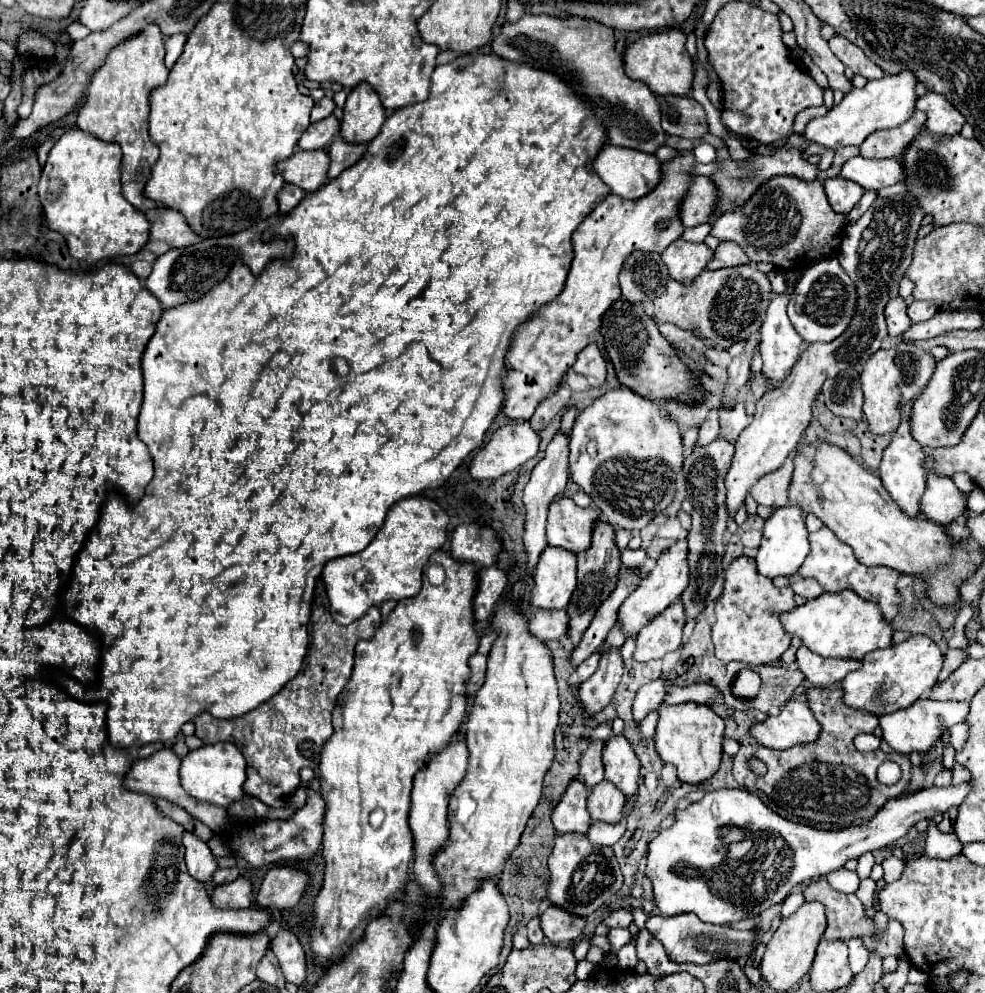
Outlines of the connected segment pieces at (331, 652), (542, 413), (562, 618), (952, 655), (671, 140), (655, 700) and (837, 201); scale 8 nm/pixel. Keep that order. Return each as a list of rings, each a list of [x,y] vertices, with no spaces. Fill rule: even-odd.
[[[322,580],[316,584],[314,606],[312,606],[312,622],[310,622],[310,650],[302,670],[292,678],[276,696],[268,702],[260,704],[256,710],[230,720],[214,718],[210,712],[202,712],[194,718],[196,736],[204,744],[228,740],[240,748],[246,758],[246,784],[244,790],[250,796],[260,798],[264,804],[272,808],[280,808],[280,800],[286,794],[292,794],[300,786],[300,768],[310,766],[316,768],[320,762],[320,750],[324,742],[332,736],[332,708],[336,706],[336,698],[342,692],[348,676],[352,672],[354,646],[358,638],[372,638],[376,628],[382,624],[382,614],[378,606],[372,606],[366,616],[352,622],[350,626],[340,626],[332,620],[328,612],[330,602],[326,596],[326,586]],[[358,624],[358,638],[356,638]]]
[[[564,376],[562,382],[560,382],[560,386],[558,386],[558,390],[552,392],[548,398],[544,398],[544,400],[538,404],[534,416],[530,418],[532,428],[536,428],[536,432],[540,432],[542,428],[546,428],[546,426],[550,424],[550,420],[570,402],[570,394],[572,394],[572,392],[570,392],[570,388],[568,388],[568,384],[566,384],[566,376]]]
[[[536,610],[530,618],[530,632],[540,640],[560,640],[568,636],[568,612],[562,610]]]
[[[952,648],[952,650],[948,650],[946,656],[944,656],[944,668],[942,668],[938,680],[946,680],[946,678],[948,678],[948,676],[950,676],[950,674],[964,662],[966,656],[968,656],[966,650],[960,650],[960,648]]]
[[[666,136],[666,146],[672,146],[674,150],[692,150],[694,144],[692,140],[686,140],[686,138],[680,138],[680,136]]]
[[[658,678],[654,680],[652,684],[646,684],[638,690],[636,698],[634,698],[634,708],[632,708],[632,716],[634,716],[634,722],[636,724],[642,724],[642,720],[652,712],[652,710],[658,710],[662,700],[664,700],[664,680]]]
[[[840,178],[826,180],[824,190],[826,190],[826,196],[830,200],[830,206],[840,214],[848,214],[866,192],[864,188],[860,188],[860,184],[840,180]]]

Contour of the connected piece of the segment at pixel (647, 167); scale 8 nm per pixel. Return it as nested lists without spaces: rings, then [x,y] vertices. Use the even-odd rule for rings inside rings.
[[[604,144],[598,152],[598,156],[592,160],[592,166],[594,166],[596,174],[602,178],[602,182],[610,188],[612,194],[618,194],[628,200],[632,200],[632,198],[636,200],[636,198],[648,194],[660,180],[660,160],[656,160],[656,156],[652,156],[652,154],[632,150],[632,148]]]

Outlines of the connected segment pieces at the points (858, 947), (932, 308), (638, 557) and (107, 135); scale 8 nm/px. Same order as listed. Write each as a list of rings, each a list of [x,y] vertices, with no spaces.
[[[850,938],[848,948],[850,948],[850,968],[854,974],[858,974],[866,966],[870,952],[866,950],[862,938]]]
[[[914,300],[914,302],[908,306],[908,318],[910,318],[912,322],[924,322],[924,320],[932,318],[936,312],[938,312],[938,308],[936,308],[936,304],[932,304],[932,302],[916,302],[916,300]]]
[[[622,552],[622,564],[632,570],[642,570],[646,564],[646,552]]]
[[[148,24],[142,32],[116,44],[104,64],[92,74],[86,102],[78,112],[78,128],[96,134],[98,138],[118,142],[122,146],[122,194],[140,212],[158,206],[142,196],[142,190],[150,178],[152,166],[158,160],[156,144],[150,140],[148,114],[152,88],[162,86],[168,80],[168,68],[164,66],[164,36],[156,24]]]

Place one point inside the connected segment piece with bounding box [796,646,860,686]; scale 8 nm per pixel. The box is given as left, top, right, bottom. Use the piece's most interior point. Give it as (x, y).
(820, 671)

